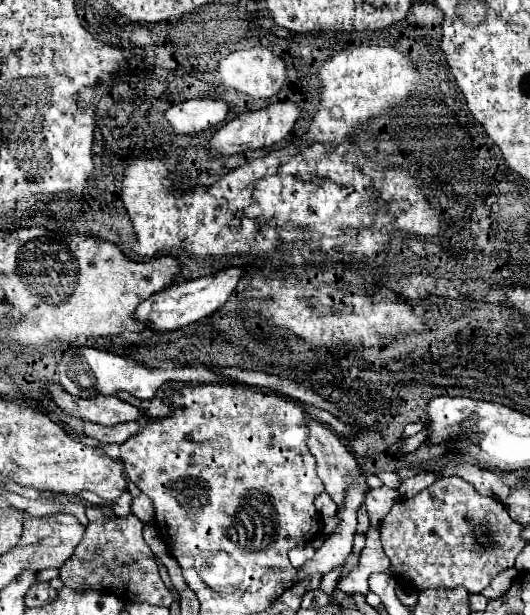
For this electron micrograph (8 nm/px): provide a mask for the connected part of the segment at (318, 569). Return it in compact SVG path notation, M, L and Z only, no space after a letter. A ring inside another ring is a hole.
M358 488L346 490L346 504L336 514L340 518L340 526L322 544L322 548L316 550L314 558L298 568L298 576L296 576L294 582L300 582L300 580L304 580L306 576L312 576L312 574L326 576L328 572L344 566L348 554L352 552L352 540L354 540L354 534L356 534L356 510L360 508L362 502L364 502L364 492L362 490L358 490Z

